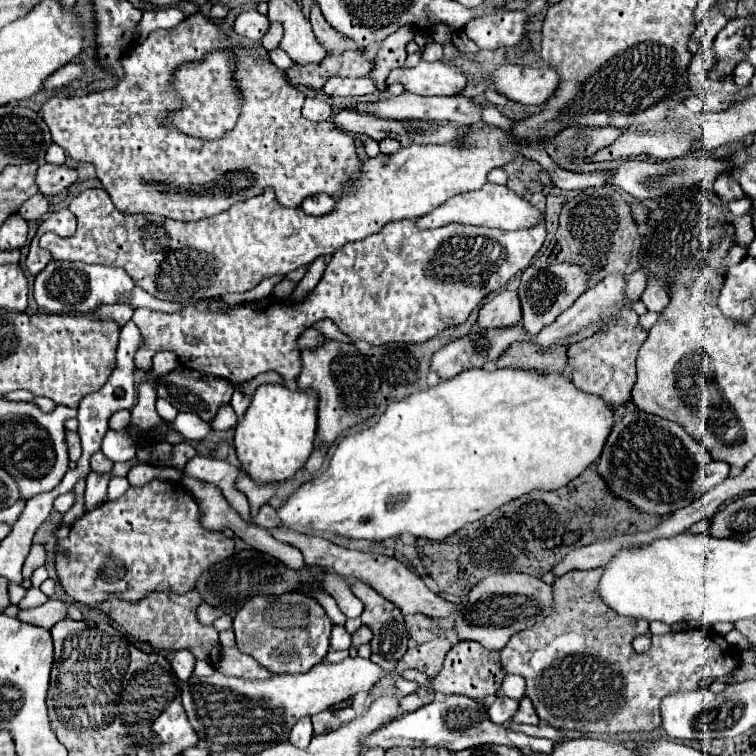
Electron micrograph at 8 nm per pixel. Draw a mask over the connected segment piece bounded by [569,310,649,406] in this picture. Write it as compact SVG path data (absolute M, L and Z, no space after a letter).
M629 310L621 312L621 320L609 328L609 332L601 332L601 336L591 336L585 340L585 346L573 346L573 354L569 354L569 368L573 384L587 394L595 394L603 398L609 406L631 406L631 388L635 384L635 358L649 332L639 326L639 316Z

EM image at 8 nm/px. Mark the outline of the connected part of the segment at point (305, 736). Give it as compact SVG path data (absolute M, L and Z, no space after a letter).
M301 718L293 730L291 730L291 736L289 736L289 742L297 748L307 748L309 742L313 738L313 726L311 726L311 720L309 718Z

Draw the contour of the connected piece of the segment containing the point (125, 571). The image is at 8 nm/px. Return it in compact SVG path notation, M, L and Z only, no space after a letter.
M153 480L141 488L131 486L121 498L103 502L73 522L69 536L57 544L57 574L65 592L81 604L95 606L97 602L103 602L107 594L117 594L129 602L137 602L153 590L177 594L193 590L197 576L205 572L205 568L229 558L233 550L233 538L203 528L199 504L179 482Z

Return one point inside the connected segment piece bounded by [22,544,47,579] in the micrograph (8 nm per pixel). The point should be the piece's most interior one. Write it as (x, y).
(37, 556)

